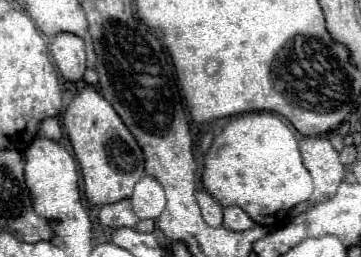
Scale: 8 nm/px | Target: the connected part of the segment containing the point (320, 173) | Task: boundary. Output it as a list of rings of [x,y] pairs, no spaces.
[[[302,136],[300,150],[304,166],[314,178],[312,202],[328,200],[336,194],[338,184],[344,180],[344,166],[328,136]]]

